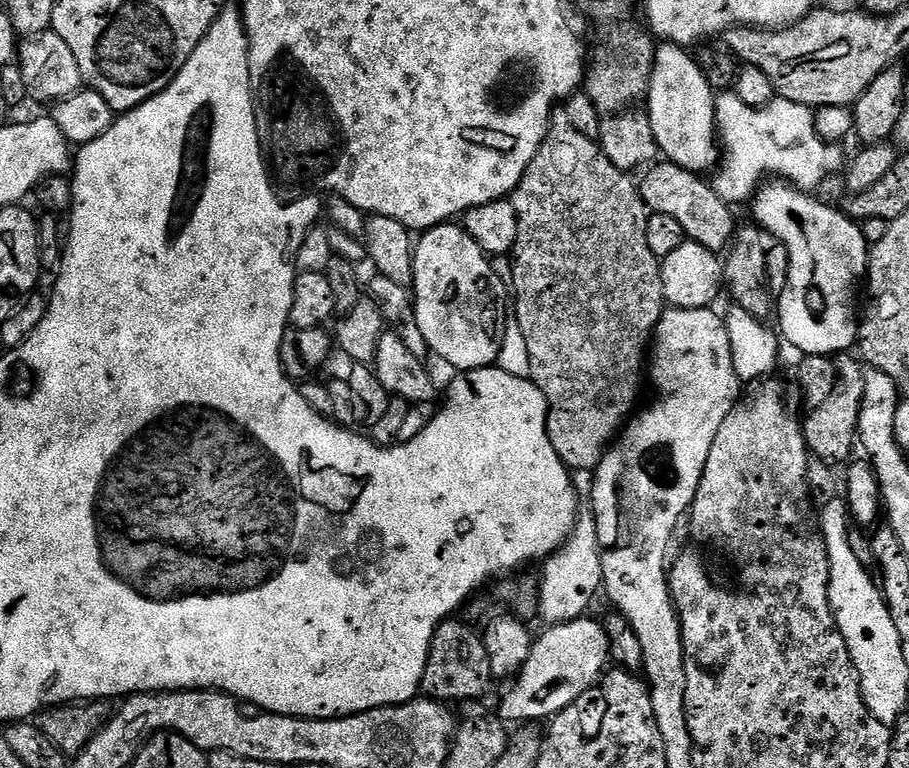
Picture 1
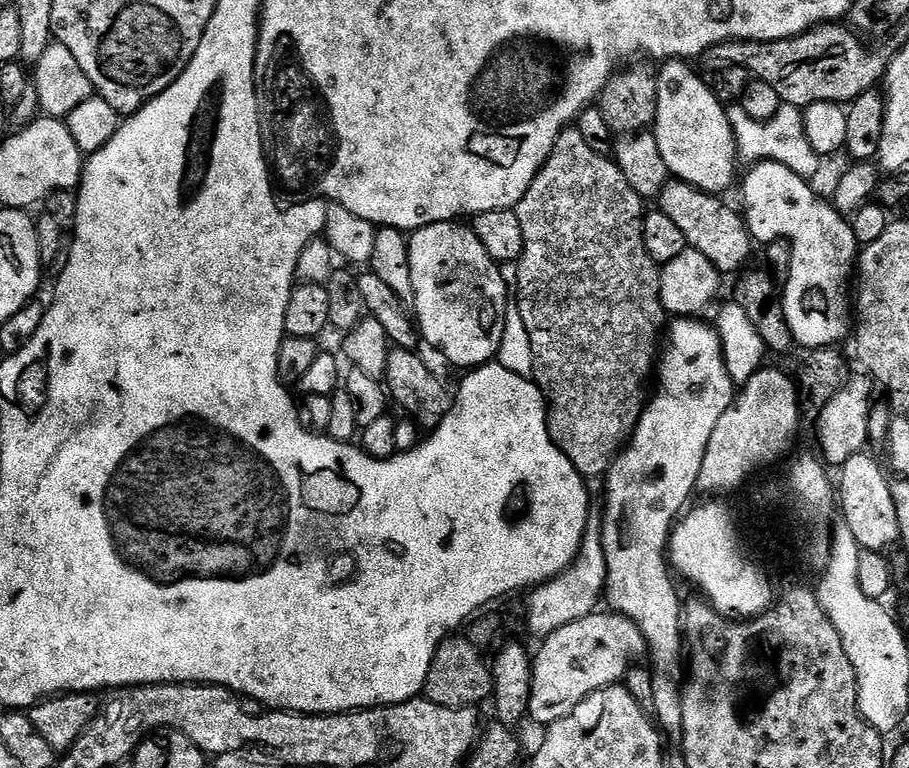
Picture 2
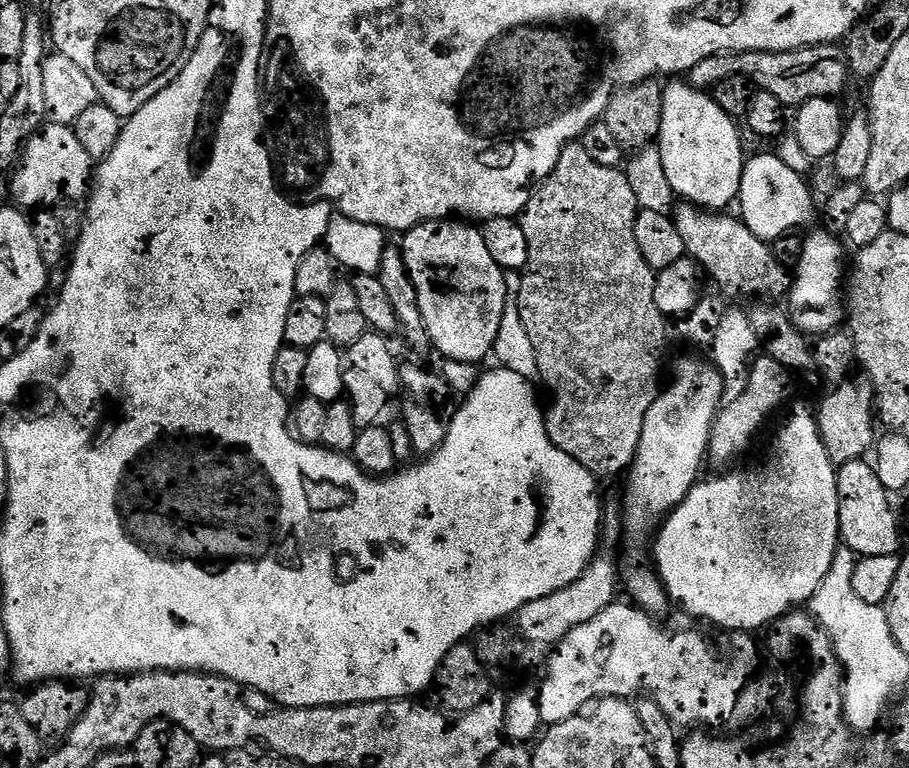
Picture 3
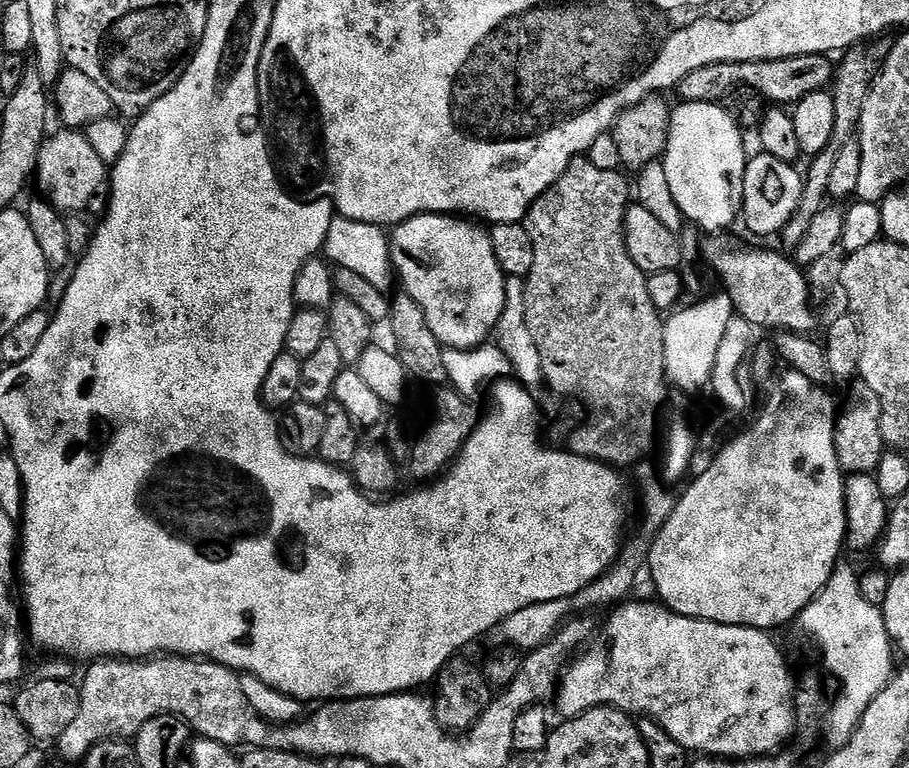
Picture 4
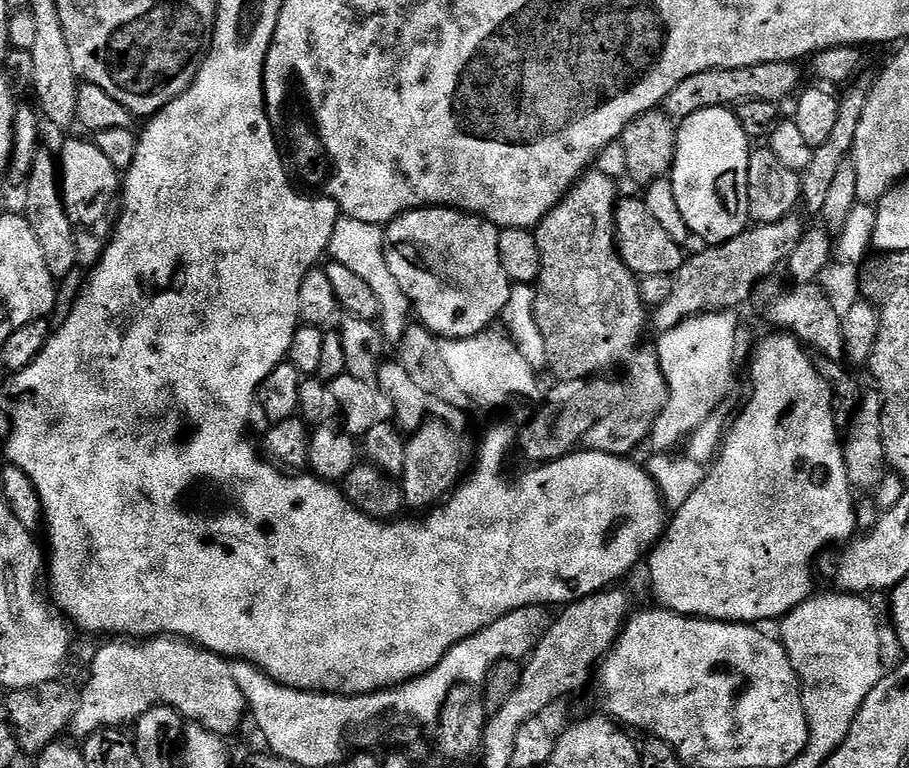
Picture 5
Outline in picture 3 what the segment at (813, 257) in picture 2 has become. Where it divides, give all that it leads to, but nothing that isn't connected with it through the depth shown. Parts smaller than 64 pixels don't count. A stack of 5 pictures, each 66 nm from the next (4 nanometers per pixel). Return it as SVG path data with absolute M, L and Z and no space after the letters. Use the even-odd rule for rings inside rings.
M779 155L745 159L738 197L744 225L761 238L787 236L793 230L800 230L812 216L812 192L804 179L801 173L790 170Z

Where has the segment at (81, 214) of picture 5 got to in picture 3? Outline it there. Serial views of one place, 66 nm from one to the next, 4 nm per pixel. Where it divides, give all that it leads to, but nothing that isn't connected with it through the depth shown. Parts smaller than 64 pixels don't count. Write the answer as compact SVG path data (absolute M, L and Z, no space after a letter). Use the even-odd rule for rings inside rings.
M48 122L24 145L22 163L12 174L13 176L10 176L11 199L21 209L44 210L61 201L83 201L92 187L94 162L90 154L86 154L82 142L78 142L75 127Z

